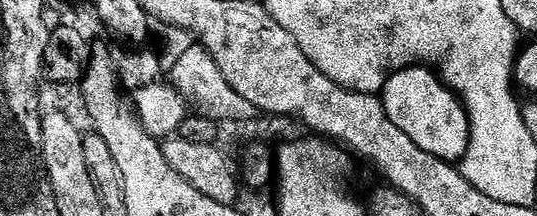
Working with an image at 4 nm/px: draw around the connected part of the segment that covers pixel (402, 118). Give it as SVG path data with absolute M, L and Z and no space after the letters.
M418 64L396 71L385 86L383 101L391 124L395 124L395 128L403 128L403 132L423 148L423 152L461 156L469 147L469 115L465 113L460 98L432 69Z

